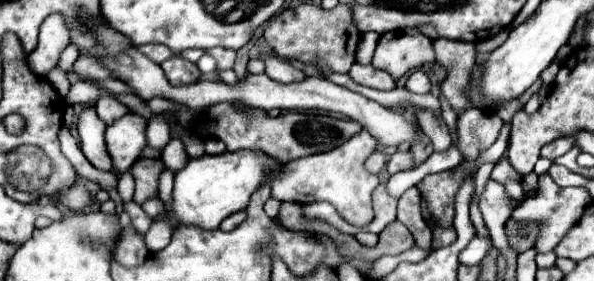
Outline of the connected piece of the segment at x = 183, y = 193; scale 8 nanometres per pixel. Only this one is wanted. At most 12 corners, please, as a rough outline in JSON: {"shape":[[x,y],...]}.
{"shape":[[264,151],[190,159],[170,223],[218,229],[284,163]]}

